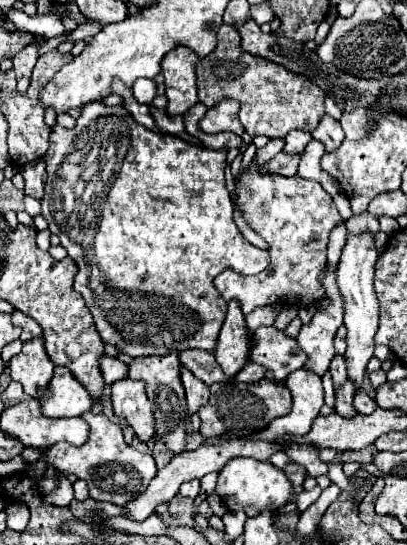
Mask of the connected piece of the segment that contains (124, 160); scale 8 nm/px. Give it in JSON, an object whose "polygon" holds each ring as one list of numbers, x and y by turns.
{"polygon":[[87,103,87,107,83,107,81,115,77,117,77,125,75,125,73,129,65,129,65,127,61,127,61,125,55,125,55,127,51,129,49,151,47,151,47,155,45,155,47,177,49,177,49,179,47,179,47,183,45,183,45,197,41,199,41,207,43,207,43,213,41,213,41,215,47,219,49,231,55,233,55,235,59,235,61,245,67,249,69,257,79,265,79,273,75,275,75,287,73,287,73,289,75,289,77,293,83,295,83,299,85,299,85,303,87,303,87,307,89,307,89,311,91,311,91,315,93,315,93,323,95,323,95,327,97,327,101,339,103,339,105,343,117,347,121,353,127,353,127,355,131,355,131,357,143,357,143,355,169,355,171,351,181,353,181,351,187,351,187,349,205,349,205,351,213,351,215,345,217,345,217,337,219,337,223,319,225,319,227,301,215,291,215,285,213,285,213,279,215,279,215,277,211,275,211,269,215,267,215,275,219,275,219,273,221,273,223,269,227,269,227,267,231,267,233,271,237,271,237,273,241,273,241,275,255,275,255,273,261,273,263,269,267,269,267,265,269,265,269,255,267,255,267,251,257,249,255,245,251,245,251,243,241,235,239,227,237,227,235,221,233,221,233,203,231,203,231,195,229,195,229,191,227,191,227,187,225,187,225,175,223,175,223,165,225,165,225,161,227,161,227,149,217,149,217,151,215,151,215,149,207,149,207,147,199,147,199,145,195,145,195,143,183,141,181,137,175,137,175,135,163,137,161,133,149,131,149,129,145,129,143,125,135,123,135,119,131,117,131,113,129,113,125,107,107,107,105,103]]}

